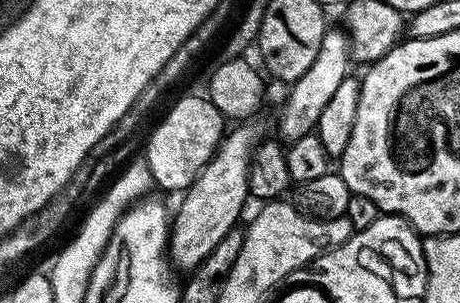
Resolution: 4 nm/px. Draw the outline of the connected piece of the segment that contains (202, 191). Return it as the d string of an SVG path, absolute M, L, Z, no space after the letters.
M254 124L235 125L238 127L223 137L210 163L198 173L198 179L189 190L181 195L182 203L179 204L178 211L173 211L168 257L179 271L195 270L204 256L208 256L208 252L212 252L212 248L216 248L216 244L220 244L220 240L224 240L224 236L228 236L228 232L239 225L242 205L248 202L250 193L250 158L260 141L257 128L250 125Z

